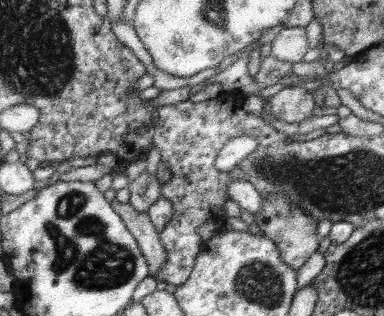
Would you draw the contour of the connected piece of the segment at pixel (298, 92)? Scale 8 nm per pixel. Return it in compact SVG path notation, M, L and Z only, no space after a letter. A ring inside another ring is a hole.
M286 87L269 98L271 112L284 122L302 122L312 117L314 95L302 87Z

